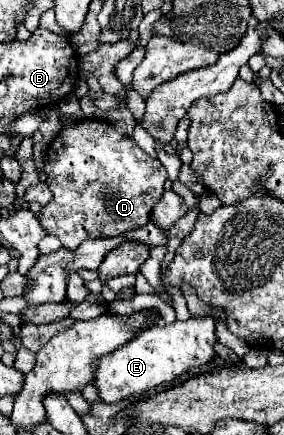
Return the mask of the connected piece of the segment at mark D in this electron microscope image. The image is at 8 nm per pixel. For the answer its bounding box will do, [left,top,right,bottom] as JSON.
[38,119,168,249]

